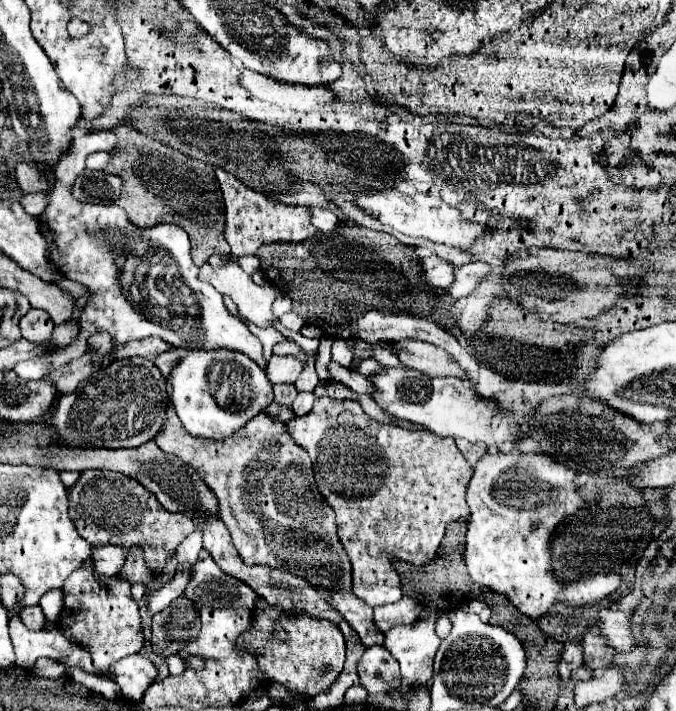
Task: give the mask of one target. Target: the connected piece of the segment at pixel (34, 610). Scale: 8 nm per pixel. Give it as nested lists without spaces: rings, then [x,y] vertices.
[[[39,605],[25,607],[25,609],[21,610],[19,616],[25,623],[25,627],[31,629],[31,631],[39,631],[43,627],[43,621],[45,621],[45,615],[43,615]]]

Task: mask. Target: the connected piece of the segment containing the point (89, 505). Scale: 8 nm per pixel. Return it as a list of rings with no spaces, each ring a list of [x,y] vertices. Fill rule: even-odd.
[[[115,471],[81,473],[73,489],[69,489],[69,517],[75,523],[77,533],[93,547],[109,543],[125,549],[139,547],[145,555],[145,565],[153,575],[163,571],[181,541],[195,531],[195,523],[189,515],[167,511],[139,481]]]

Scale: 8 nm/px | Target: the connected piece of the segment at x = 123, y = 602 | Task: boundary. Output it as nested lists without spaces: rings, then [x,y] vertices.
[[[89,563],[85,569],[77,569],[63,585],[65,593],[65,611],[61,611],[57,625],[65,631],[65,637],[77,645],[83,645],[91,657],[93,665],[107,669],[113,661],[119,661],[127,655],[139,653],[145,645],[143,627],[139,617],[137,601],[131,599],[129,581],[121,581],[121,575],[101,575],[95,571],[95,565]]]

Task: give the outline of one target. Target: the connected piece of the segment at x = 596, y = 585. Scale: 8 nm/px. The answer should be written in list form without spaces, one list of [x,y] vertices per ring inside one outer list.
[[[487,453],[475,465],[467,487],[471,521],[467,529],[465,563],[471,579],[507,597],[523,615],[537,621],[557,601],[573,607],[593,605],[617,591],[621,577],[593,573],[579,583],[561,587],[551,571],[549,537],[557,523],[581,509],[573,479],[575,471],[541,453]]]

